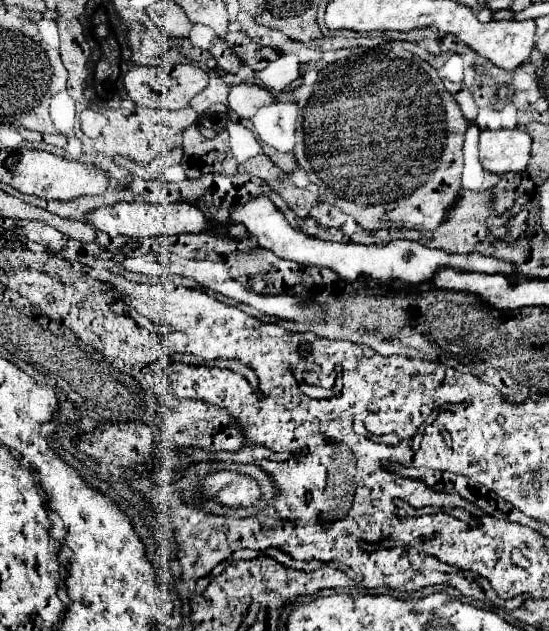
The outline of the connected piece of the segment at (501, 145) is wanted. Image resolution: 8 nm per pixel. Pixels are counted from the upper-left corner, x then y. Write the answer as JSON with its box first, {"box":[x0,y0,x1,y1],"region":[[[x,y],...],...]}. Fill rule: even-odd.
{"box":[479,129,531,175],"region":[[[485,129],[479,139],[481,165],[497,175],[523,173],[529,163],[531,137],[521,129]]]}

